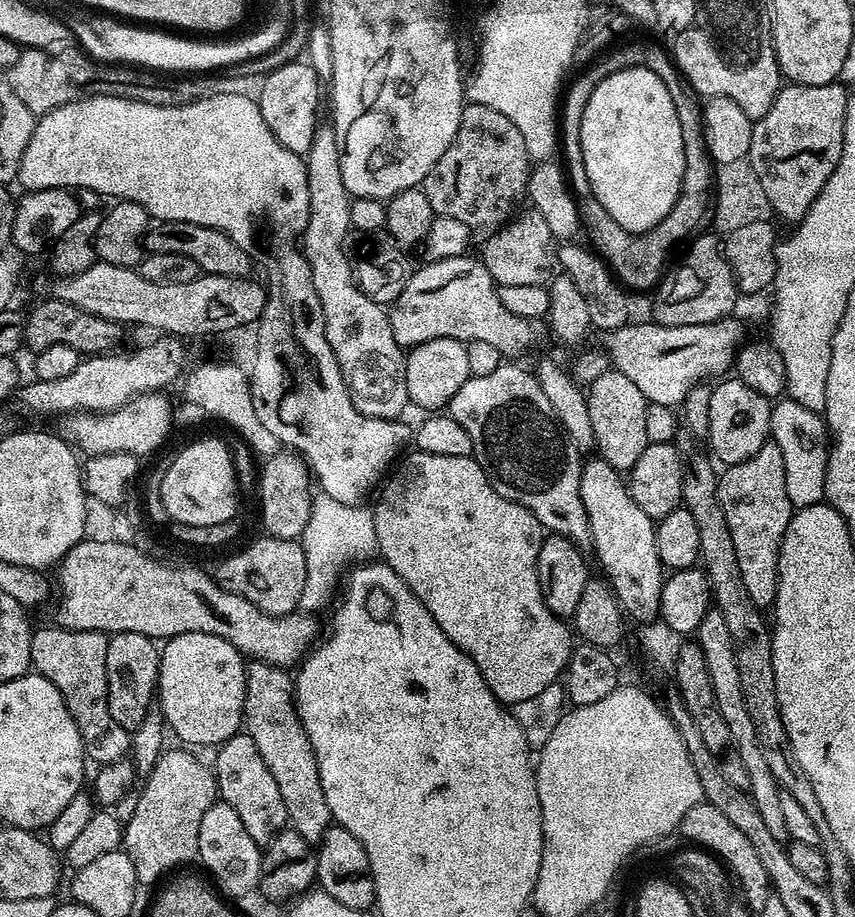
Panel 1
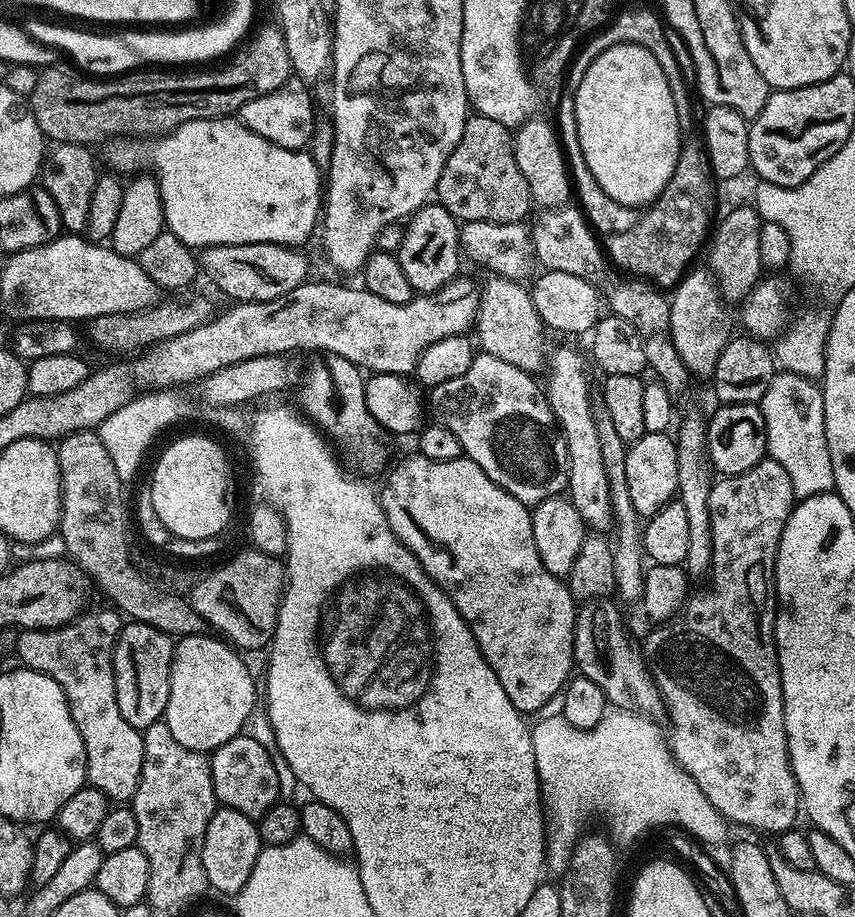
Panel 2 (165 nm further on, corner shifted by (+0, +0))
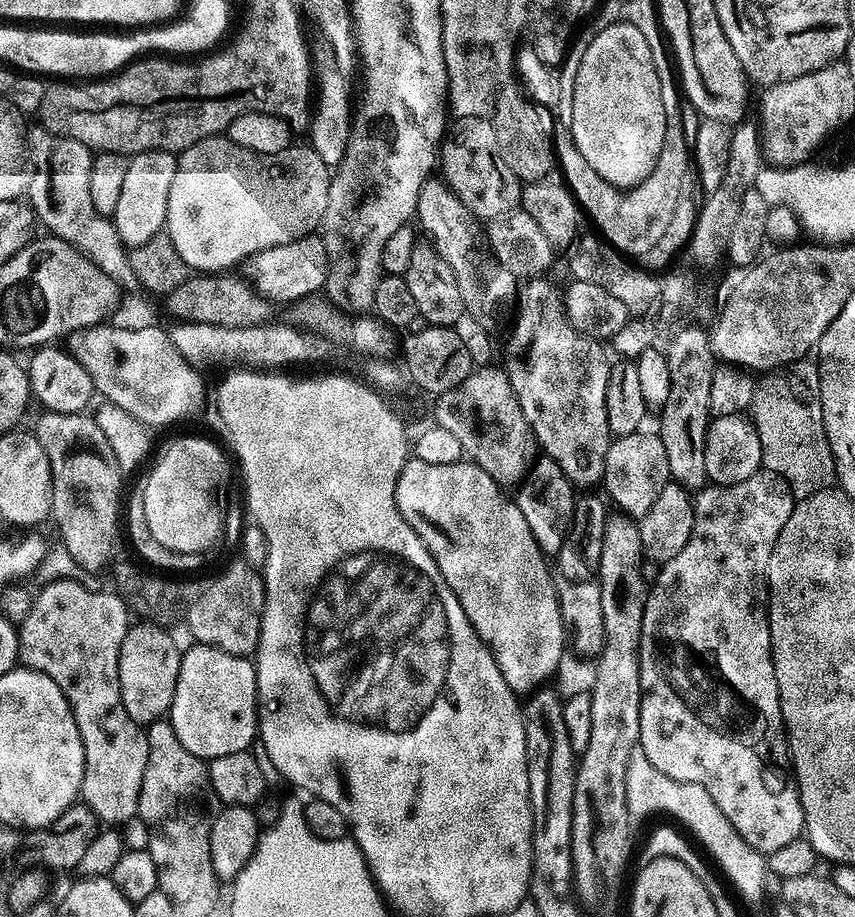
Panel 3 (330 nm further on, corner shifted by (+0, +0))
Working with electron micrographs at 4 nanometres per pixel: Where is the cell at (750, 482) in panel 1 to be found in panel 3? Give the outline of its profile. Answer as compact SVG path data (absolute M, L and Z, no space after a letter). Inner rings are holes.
M761 470L746 482L737 484L712 484L695 493L694 530L690 530L690 542L682 546L682 554L674 554L674 558L663 561L659 565L660 573L656 581L651 581L646 606L642 614L642 636L640 638L640 743L639 751L648 759L650 766L666 778L674 778L678 782L690 782L702 786L718 810L730 818L730 826L746 838L746 842L754 850L770 853L782 850L782 846L790 846L790 842L801 839L804 832L804 811L800 801L800 791L796 788L796 777L790 767L788 751L788 733L784 730L782 706L778 694L778 678L774 674L772 661L772 643L770 642L770 626L768 625L768 567L770 553L774 551L774 542L778 542L778 534L782 534L782 526L786 526L786 518L790 518L794 507L794 497L788 483L778 474Z

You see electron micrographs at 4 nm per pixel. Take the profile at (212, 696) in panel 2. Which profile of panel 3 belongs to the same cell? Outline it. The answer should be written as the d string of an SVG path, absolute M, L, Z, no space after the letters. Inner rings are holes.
M193 643L191 647L185 647L180 658L170 713L178 742L205 762L222 758L222 754L249 751L258 736L255 663L209 644Z

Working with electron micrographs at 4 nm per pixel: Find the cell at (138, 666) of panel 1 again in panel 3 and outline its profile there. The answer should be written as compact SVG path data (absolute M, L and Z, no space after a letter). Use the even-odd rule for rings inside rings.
M136 622L129 627L126 638L122 638L122 650L120 651L120 657L118 658L118 682L120 683L120 689L122 690L122 706L126 706L126 714L130 714L130 718L134 718L134 722L138 722L141 726L147 726L155 722L156 720L163 720L172 711L172 703L174 702L174 690L176 689L176 683L178 682L178 670L180 669L180 658L182 655L181 645L176 645L176 640L171 636L167 627L158 624L149 624L147 622Z

